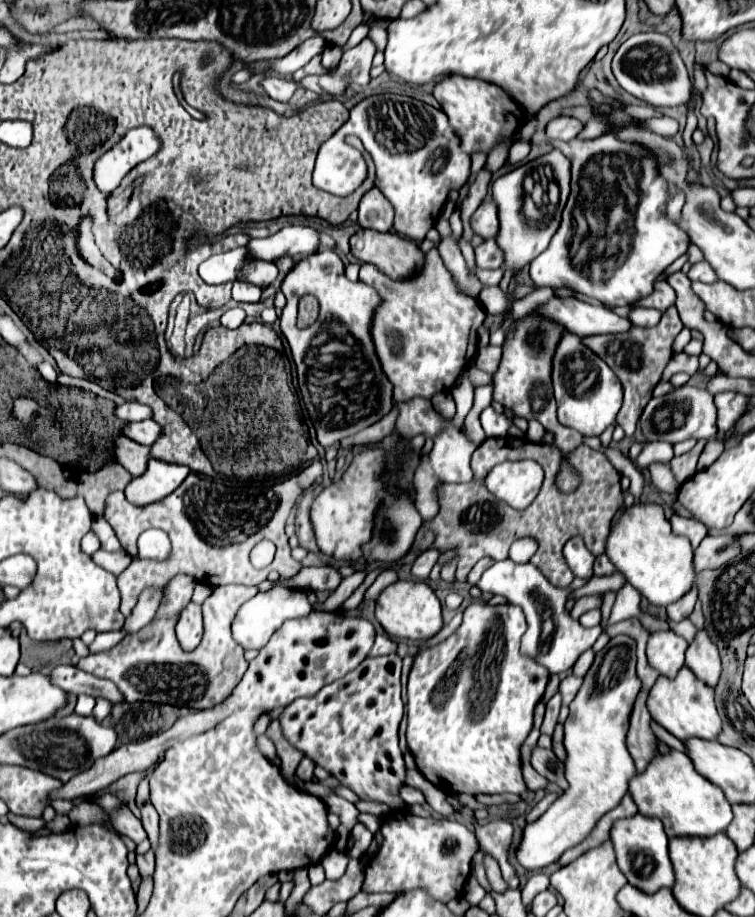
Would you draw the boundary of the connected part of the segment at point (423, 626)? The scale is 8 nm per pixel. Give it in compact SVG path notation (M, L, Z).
M396 581L390 587L386 587L376 601L376 619L388 635L420 641L434 637L444 627L442 605L424 581Z

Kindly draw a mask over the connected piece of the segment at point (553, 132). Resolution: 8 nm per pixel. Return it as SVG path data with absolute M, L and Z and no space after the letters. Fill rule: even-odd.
M558 117L558 119L554 119L554 121L548 123L546 135L550 139L570 141L570 139L576 139L582 129L584 129L584 123L578 121L576 117Z

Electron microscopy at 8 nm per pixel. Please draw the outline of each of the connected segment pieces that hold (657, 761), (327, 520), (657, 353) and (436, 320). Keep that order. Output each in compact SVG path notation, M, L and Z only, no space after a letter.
M670 751L658 755L646 767L644 775L636 775L628 783L628 791L644 817L656 817L664 823L666 835L674 837L712 837L724 833L732 823L732 807L726 795L716 789L708 779L704 779L690 761L688 755L680 751Z
M372 447L364 449L354 457L348 471L340 481L326 487L312 503L312 525L316 533L316 541L322 553L332 555L336 559L358 559L362 557L360 545L366 543L372 535L372 515L380 503L378 491L384 491L386 485L376 479L382 471L382 453Z
M672 305L664 311L660 323L654 327L632 327L626 333L592 335L592 337L582 339L586 347L590 347L600 359L604 359L610 365L610 369L616 373L616 377L620 379L620 383L624 387L624 405L618 413L618 425L624 429L626 437L634 435L638 417L640 417L642 409L646 407L646 403L650 401L652 389L662 379L662 373L674 355L672 343L674 343L676 335L680 333L680 329L682 329L682 321L678 317L676 307Z
M436 249L426 253L426 265L414 279L394 281L394 279L384 277L372 265L362 265L360 275L372 275L370 285L380 293L380 297L384 301L382 307L376 311L374 325L372 325L372 337L376 343L376 353L380 357L382 369L394 385L394 401L400 403L400 401L408 401L414 397L430 399L434 393L450 389L454 385L458 373L472 363L472 359L478 351L476 329L486 319L486 313L484 313L482 305L478 303L478 299L474 299L458 289L452 273L446 269L446 265L440 259Z

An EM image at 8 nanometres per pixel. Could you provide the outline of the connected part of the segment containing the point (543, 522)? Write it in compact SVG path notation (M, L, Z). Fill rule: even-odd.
M524 437L486 439L472 455L472 471L476 477L474 483L452 485L452 483L438 481L436 497L438 497L440 511L434 519L424 521L422 529L416 535L416 545L430 531L434 535L434 541L428 549L436 549L442 555L446 551L454 551L456 579L466 581L466 575L482 557L492 557L494 561L502 561L506 559L508 549L516 539L532 537L538 543L538 551L530 559L532 565L538 567L554 587L560 589L570 587L574 575L562 555L566 541L574 536L581 536L595 557L604 553L612 517L620 509L624 497L620 489L620 473L614 469L614 465L604 453L594 451L588 445L582 445L570 453L570 463L584 475L584 483L574 493L568 495L560 493L554 485L556 473L560 469L560 461L562 461L562 453L554 445L532 443ZM522 459L534 459L536 463L542 465L544 483L538 497L524 511L516 511L514 507L508 507L508 503L500 503L490 491L482 487L480 469L492 469L502 461L522 461Z

